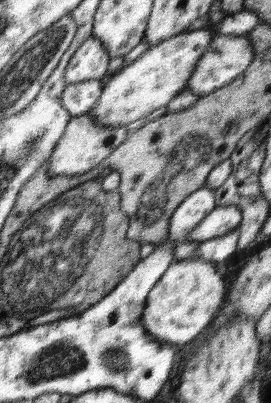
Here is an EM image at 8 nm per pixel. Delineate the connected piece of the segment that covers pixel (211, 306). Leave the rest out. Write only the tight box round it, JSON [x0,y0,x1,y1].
[143,256,225,348]

